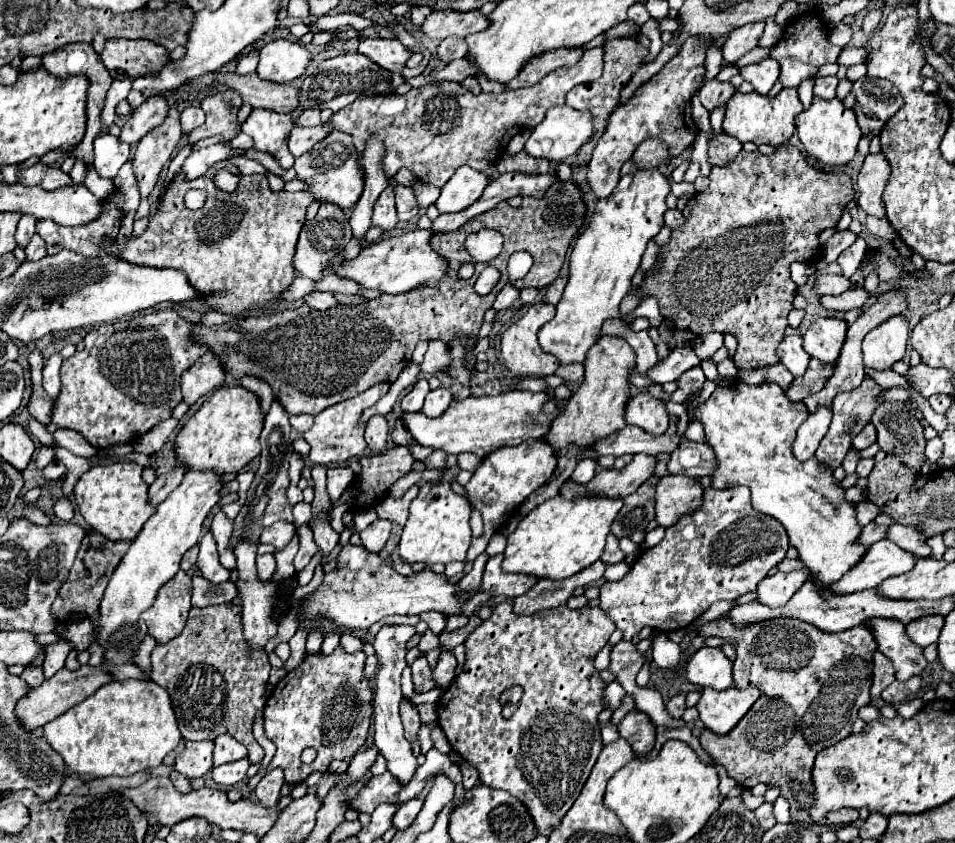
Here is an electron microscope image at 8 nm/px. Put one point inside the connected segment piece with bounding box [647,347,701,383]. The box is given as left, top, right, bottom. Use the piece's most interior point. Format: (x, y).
(680, 360)

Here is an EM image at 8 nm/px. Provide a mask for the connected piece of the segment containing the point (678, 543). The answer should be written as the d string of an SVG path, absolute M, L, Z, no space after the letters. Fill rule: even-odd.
M707 487L701 509L687 513L677 525L665 529L663 541L643 551L621 581L601 585L599 607L623 631L625 641L633 641L643 627L661 633L685 629L713 603L735 601L755 591L757 583L785 557L787 549L789 539L783 525L751 507L747 487Z

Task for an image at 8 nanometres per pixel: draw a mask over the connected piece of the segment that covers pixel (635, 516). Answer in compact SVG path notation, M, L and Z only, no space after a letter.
M653 477L651 481L645 481L633 495L623 499L623 509L619 511L617 519L611 525L611 533L621 539L623 535L631 533L635 529L635 521L639 523L639 529L645 529L651 519L655 519L655 499L653 499L653 487L659 477Z

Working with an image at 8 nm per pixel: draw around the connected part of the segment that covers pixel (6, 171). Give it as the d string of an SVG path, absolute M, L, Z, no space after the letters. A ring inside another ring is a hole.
M31 157L26 162L19 165L11 164L4 166L3 169L1 169L1 173L5 182L9 184L18 183L18 171L34 165L39 162L39 160L40 159L38 157Z

